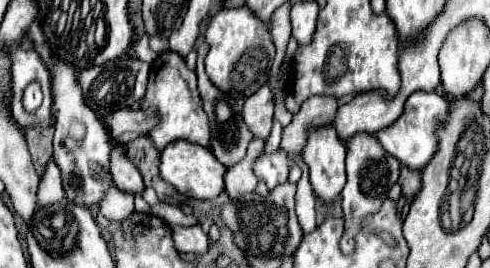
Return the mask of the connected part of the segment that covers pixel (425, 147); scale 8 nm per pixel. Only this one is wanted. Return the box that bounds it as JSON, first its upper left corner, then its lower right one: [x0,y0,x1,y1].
[376,91,448,169]

